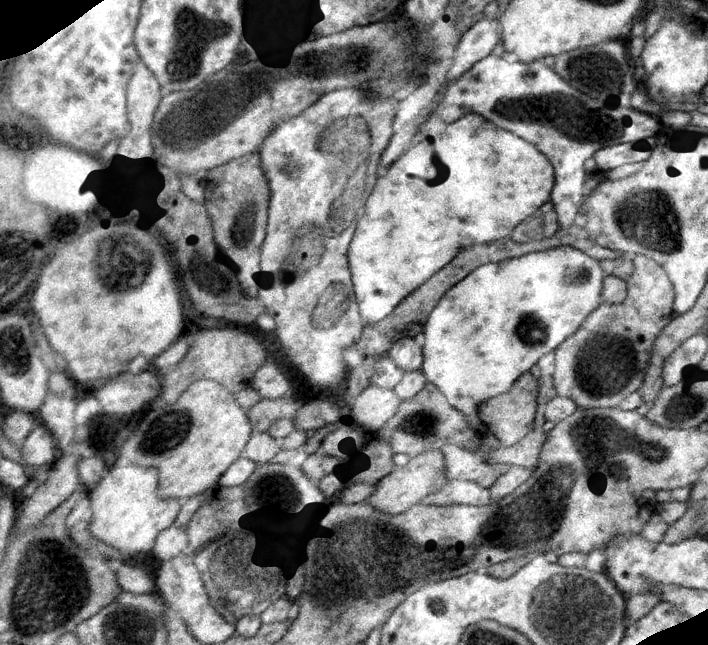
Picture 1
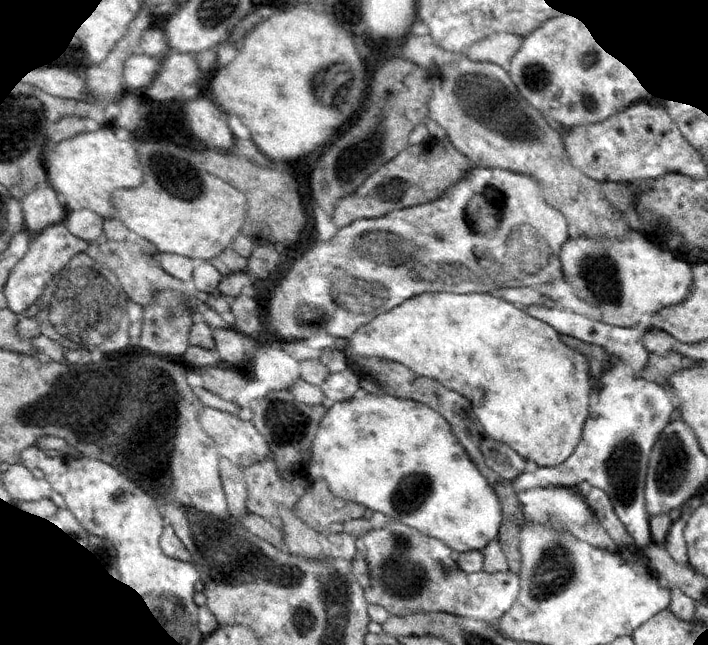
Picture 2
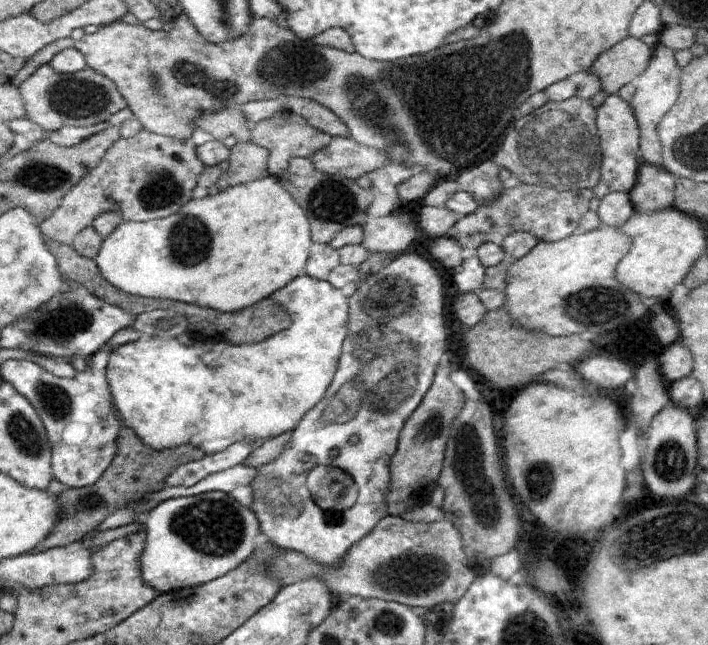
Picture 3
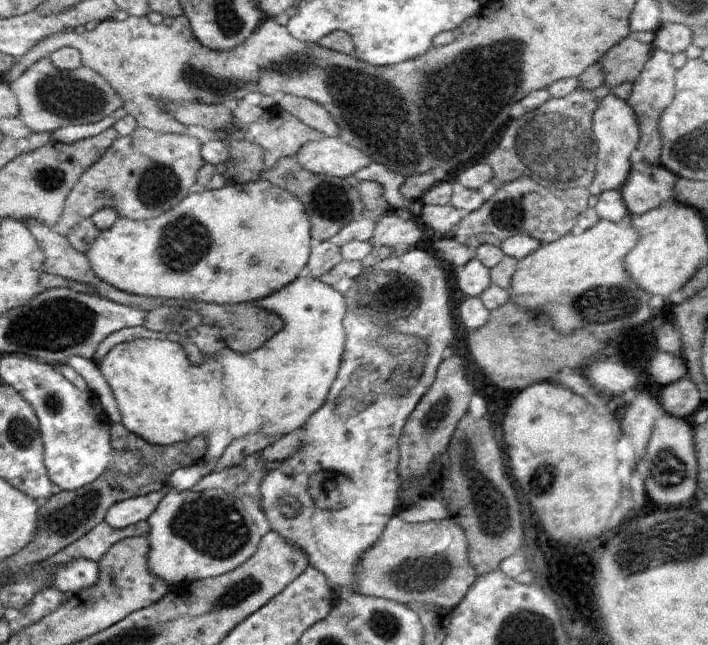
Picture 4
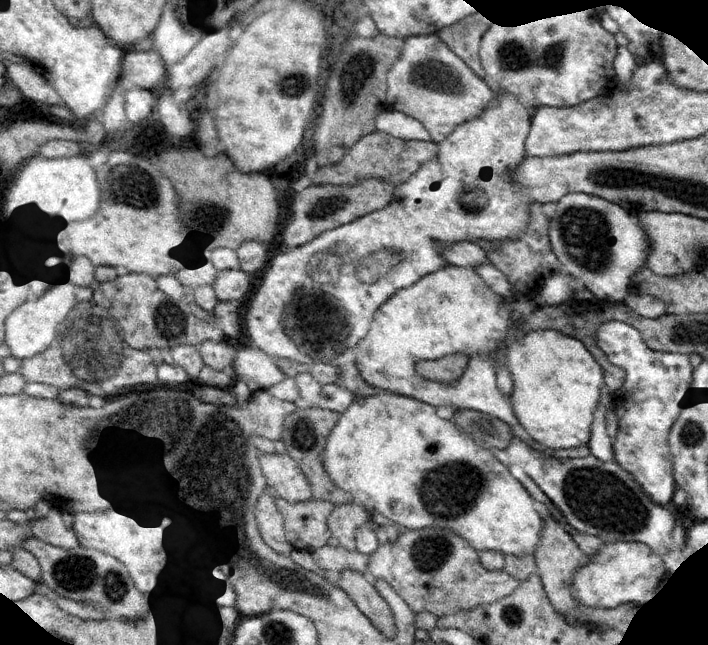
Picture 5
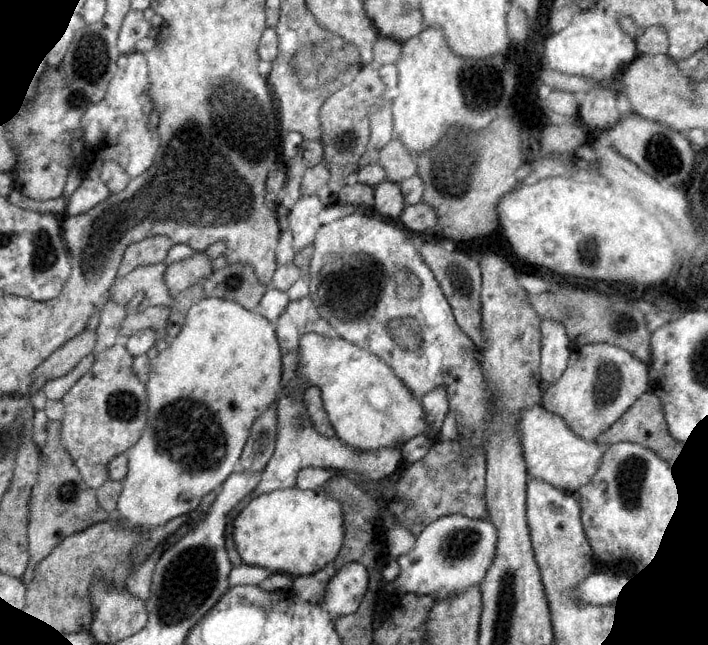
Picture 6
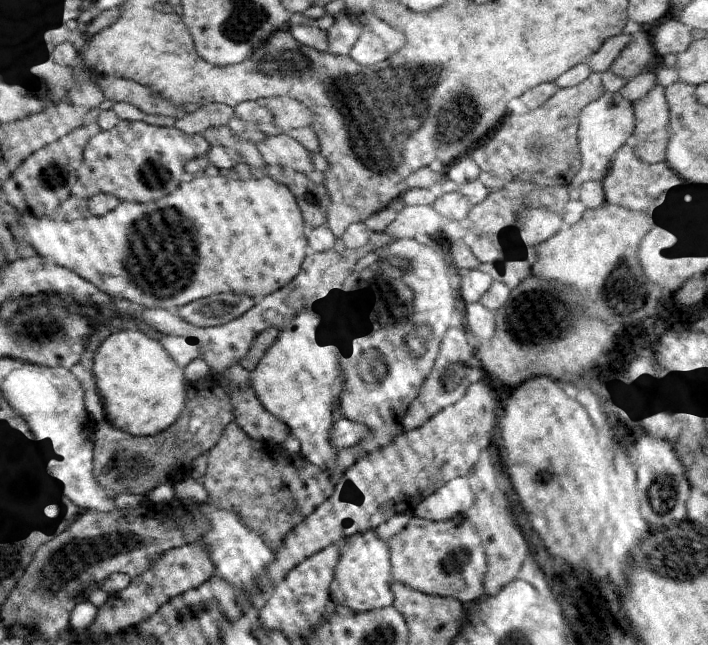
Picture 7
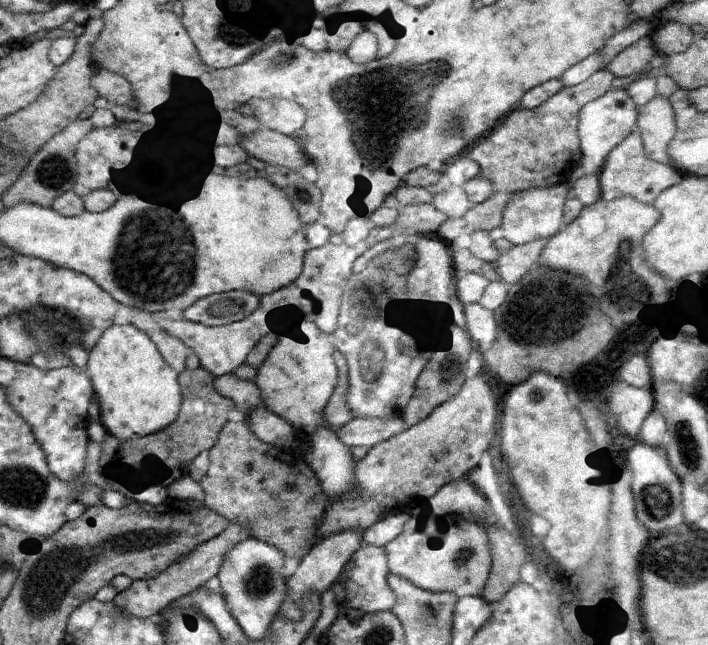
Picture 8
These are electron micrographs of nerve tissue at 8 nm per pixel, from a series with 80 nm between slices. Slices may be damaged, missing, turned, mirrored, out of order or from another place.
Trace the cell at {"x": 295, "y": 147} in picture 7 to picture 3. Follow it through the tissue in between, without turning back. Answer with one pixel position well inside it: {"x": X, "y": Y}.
{"x": 344, "y": 158}

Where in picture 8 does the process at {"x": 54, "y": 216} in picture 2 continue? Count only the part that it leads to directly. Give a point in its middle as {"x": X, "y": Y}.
{"x": 627, "y": 173}

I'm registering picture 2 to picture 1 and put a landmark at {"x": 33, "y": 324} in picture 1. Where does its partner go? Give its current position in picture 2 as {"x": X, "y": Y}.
{"x": 243, "y": 21}

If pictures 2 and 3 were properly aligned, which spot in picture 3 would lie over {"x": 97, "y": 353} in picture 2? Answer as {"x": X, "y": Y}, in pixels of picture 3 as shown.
{"x": 519, "y": 123}

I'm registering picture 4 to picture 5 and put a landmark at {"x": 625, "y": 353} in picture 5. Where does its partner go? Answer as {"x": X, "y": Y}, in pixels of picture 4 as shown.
{"x": 117, "y": 458}

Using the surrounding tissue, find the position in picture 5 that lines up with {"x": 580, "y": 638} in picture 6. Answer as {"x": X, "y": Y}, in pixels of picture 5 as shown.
{"x": 678, "y": 110}

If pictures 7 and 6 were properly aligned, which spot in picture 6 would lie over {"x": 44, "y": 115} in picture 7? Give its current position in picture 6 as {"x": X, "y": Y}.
{"x": 9, "y": 464}

